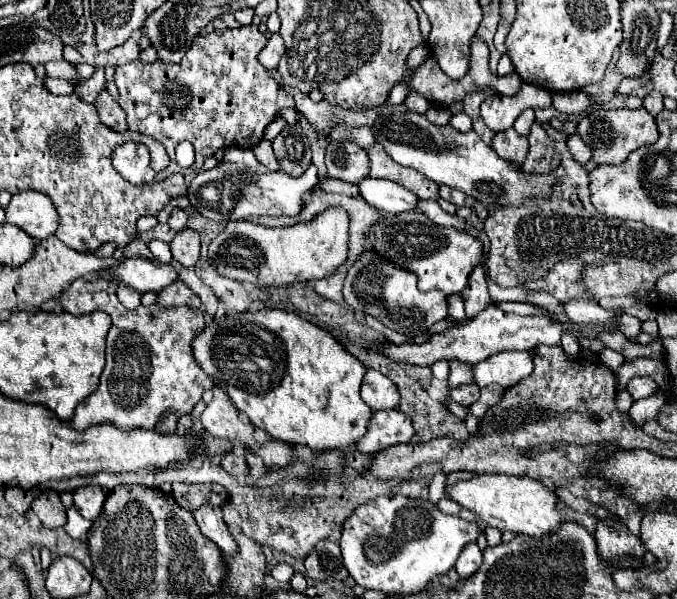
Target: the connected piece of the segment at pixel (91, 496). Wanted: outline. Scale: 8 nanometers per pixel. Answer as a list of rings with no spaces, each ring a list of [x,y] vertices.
[[[83,486],[73,492],[73,498],[75,508],[81,512],[81,516],[85,516],[87,520],[95,520],[103,510],[105,492],[99,486]]]

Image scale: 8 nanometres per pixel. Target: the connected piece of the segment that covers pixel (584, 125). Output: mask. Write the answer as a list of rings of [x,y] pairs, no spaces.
[[[629,108],[595,110],[589,116],[579,120],[577,134],[593,150],[591,162],[595,162],[595,164],[623,164],[633,150],[637,150],[641,146],[655,144],[659,138],[655,118],[645,108],[637,108],[637,110],[629,110]]]

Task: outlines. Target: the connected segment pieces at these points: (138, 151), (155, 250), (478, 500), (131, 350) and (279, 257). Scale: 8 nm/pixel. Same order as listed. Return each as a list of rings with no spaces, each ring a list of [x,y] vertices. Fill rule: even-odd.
[[[249,24],[249,26],[239,26],[233,30],[219,30],[219,32],[211,32],[205,36],[197,36],[191,44],[191,50],[183,56],[183,60],[179,64],[173,62],[141,62],[139,58],[133,62],[127,62],[123,66],[115,68],[115,84],[119,88],[119,104],[127,114],[127,124],[129,130],[141,132],[145,136],[151,136],[153,140],[161,142],[171,158],[171,164],[161,170],[155,172],[149,166],[149,152],[143,144],[135,144],[135,142],[125,142],[121,146],[117,146],[117,150],[113,152],[113,168],[131,184],[149,184],[149,182],[159,182],[169,174],[191,174],[191,172],[199,172],[203,168],[205,158],[213,156],[219,148],[253,148],[261,142],[265,128],[275,120],[275,116],[283,110],[283,108],[295,108],[293,96],[259,64],[257,54],[261,52],[261,48],[267,44],[267,38],[259,32],[257,26]],[[181,140],[189,140],[195,146],[197,152],[197,160],[195,164],[191,164],[189,168],[181,168],[175,162],[175,146]]]
[[[151,240],[151,242],[149,242],[149,250],[151,250],[153,258],[157,258],[159,262],[165,262],[165,264],[171,262],[169,244],[165,244],[165,242],[161,242],[161,240]]]
[[[479,474],[471,480],[459,480],[453,486],[445,488],[449,498],[457,504],[469,508],[481,518],[481,524],[493,526],[497,530],[511,530],[513,534],[529,534],[541,536],[553,528],[557,528],[565,518],[557,512],[557,496],[553,490],[545,488],[541,482],[523,476],[507,476],[507,474]]]
[[[99,276],[95,280],[79,278],[65,290],[65,294],[61,294],[63,308],[69,314],[81,316],[93,310],[103,310],[113,318],[107,334],[105,370],[97,390],[75,408],[71,418],[75,430],[85,430],[97,422],[113,422],[121,428],[153,428],[165,410],[175,410],[183,416],[195,408],[205,390],[215,386],[197,362],[193,362],[193,352],[189,350],[193,334],[205,326],[205,314],[201,310],[187,306],[159,308],[157,304],[127,310],[117,300],[115,290],[115,282]]]
[[[331,208],[325,210],[325,214],[319,214],[313,218],[313,222],[303,222],[295,224],[289,228],[267,228],[259,226],[255,222],[227,222],[225,230],[219,232],[211,244],[209,244],[209,264],[225,278],[237,280],[237,282],[249,282],[259,288],[269,288],[269,286],[289,286],[289,284],[303,284],[313,278],[325,278],[333,274],[341,262],[347,258],[347,238],[349,238],[349,216],[341,208]]]

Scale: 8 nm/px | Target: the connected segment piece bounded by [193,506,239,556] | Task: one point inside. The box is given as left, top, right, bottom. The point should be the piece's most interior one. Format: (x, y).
(210, 520)

